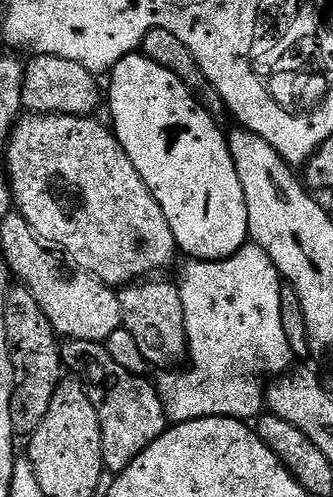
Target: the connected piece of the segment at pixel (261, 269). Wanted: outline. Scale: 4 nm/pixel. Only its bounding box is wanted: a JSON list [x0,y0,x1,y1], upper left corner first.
[174,244,296,422]

